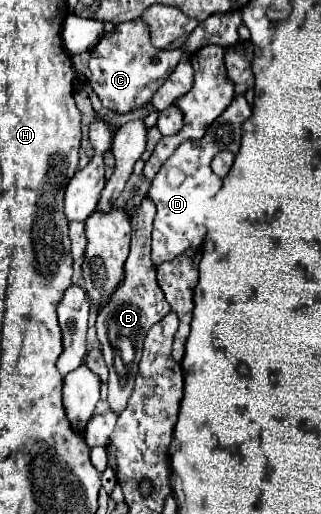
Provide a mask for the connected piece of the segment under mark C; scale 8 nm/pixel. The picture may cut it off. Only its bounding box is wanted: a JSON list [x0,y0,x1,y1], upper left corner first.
[89,17,189,115]

